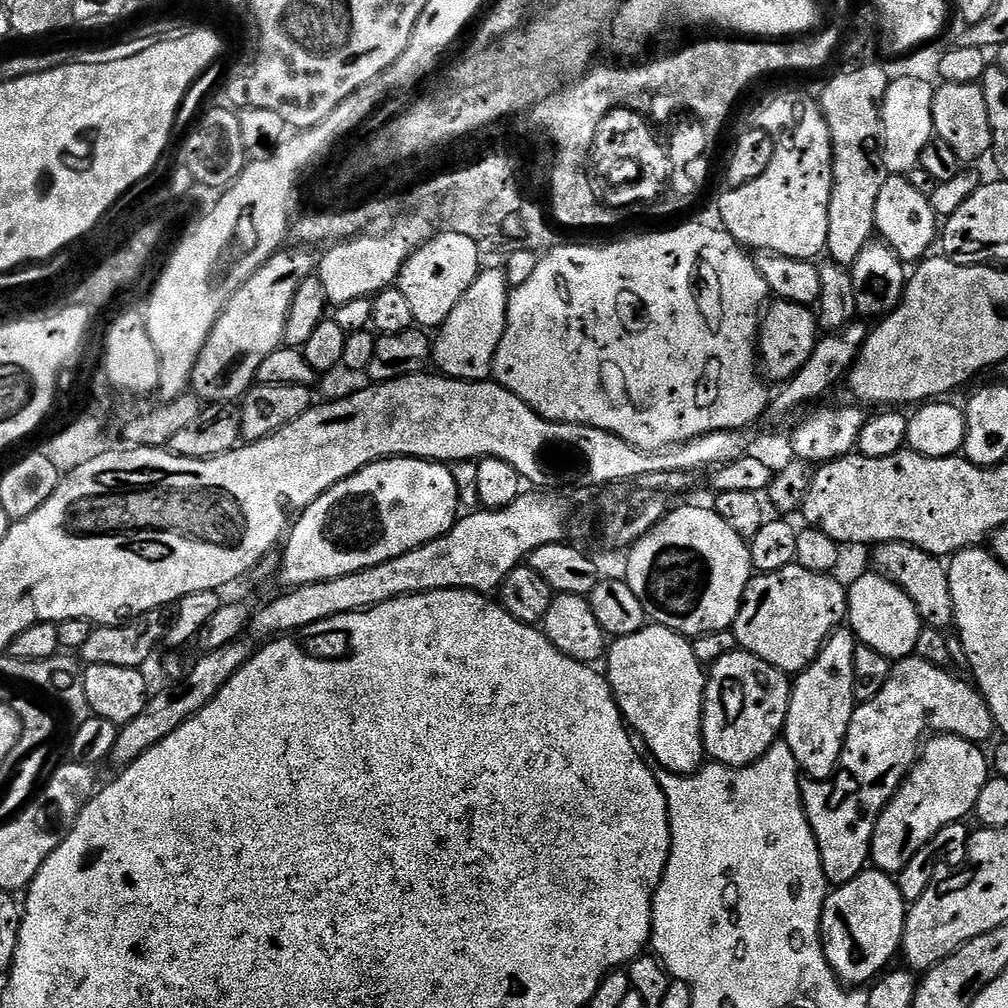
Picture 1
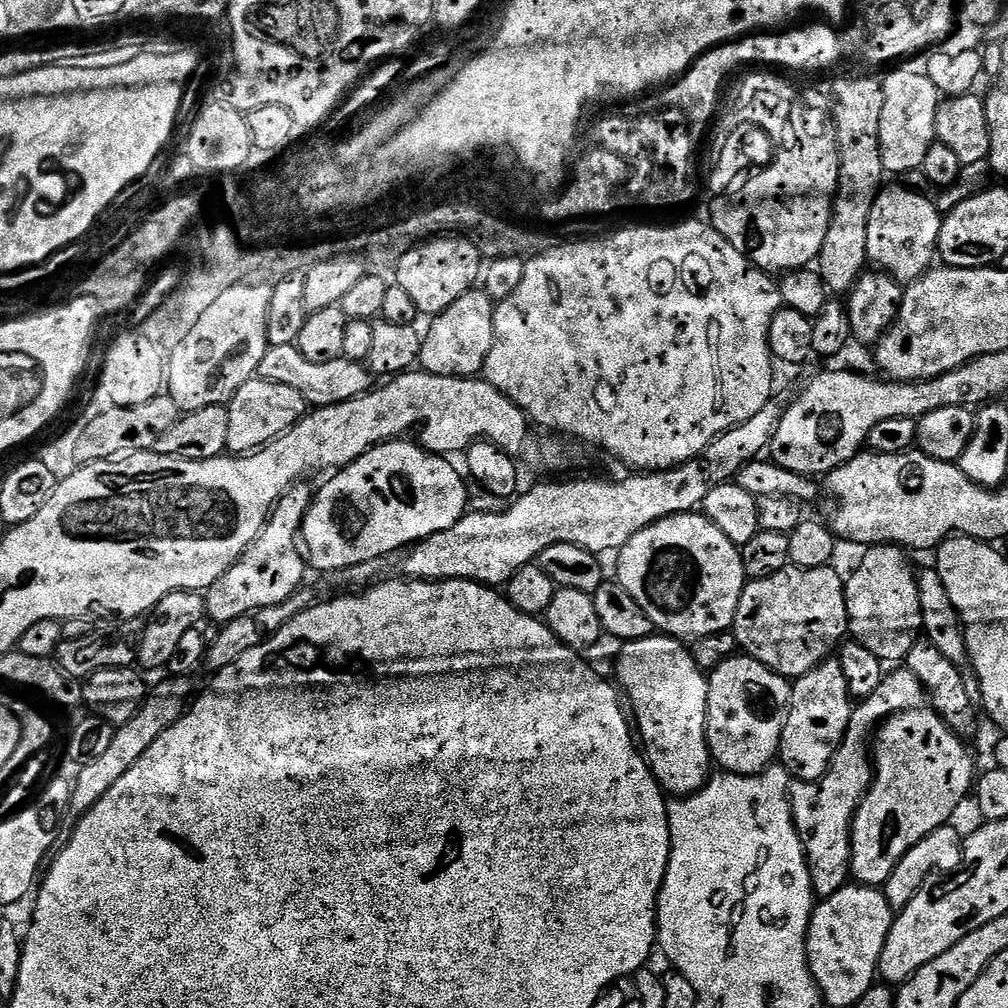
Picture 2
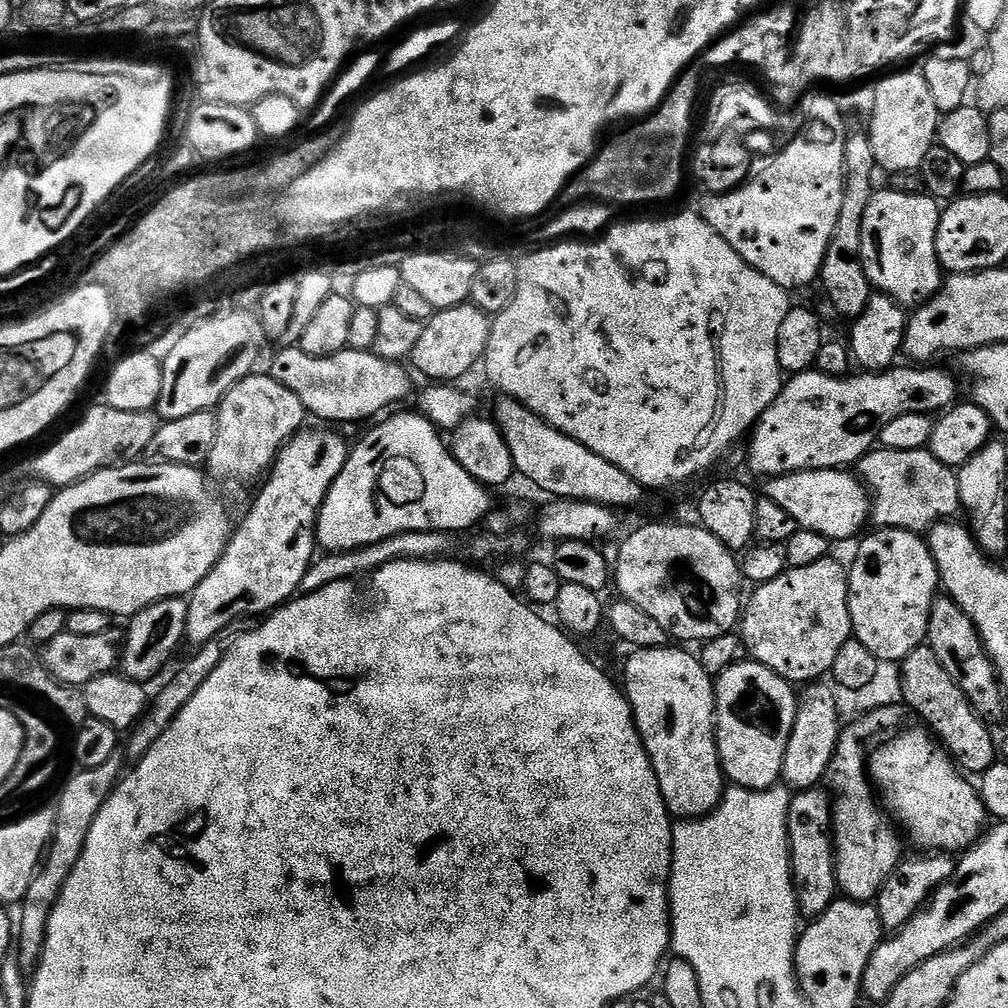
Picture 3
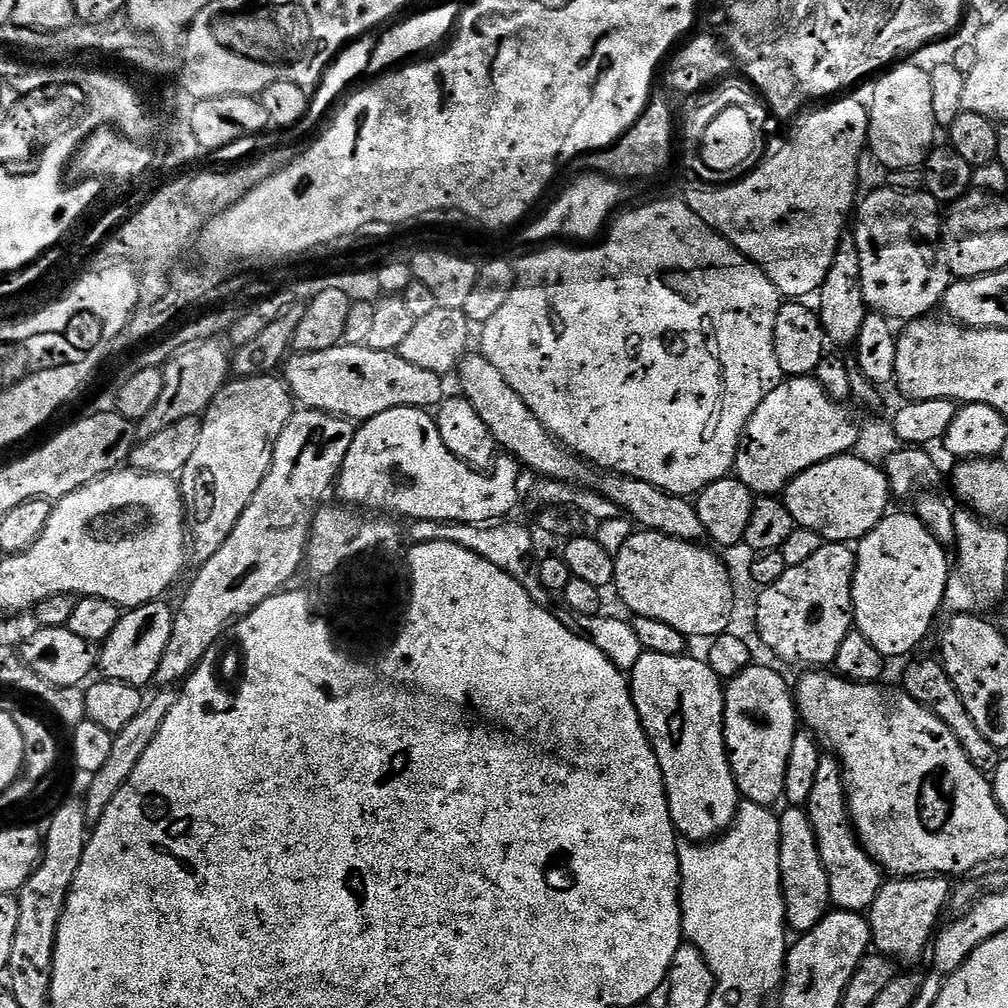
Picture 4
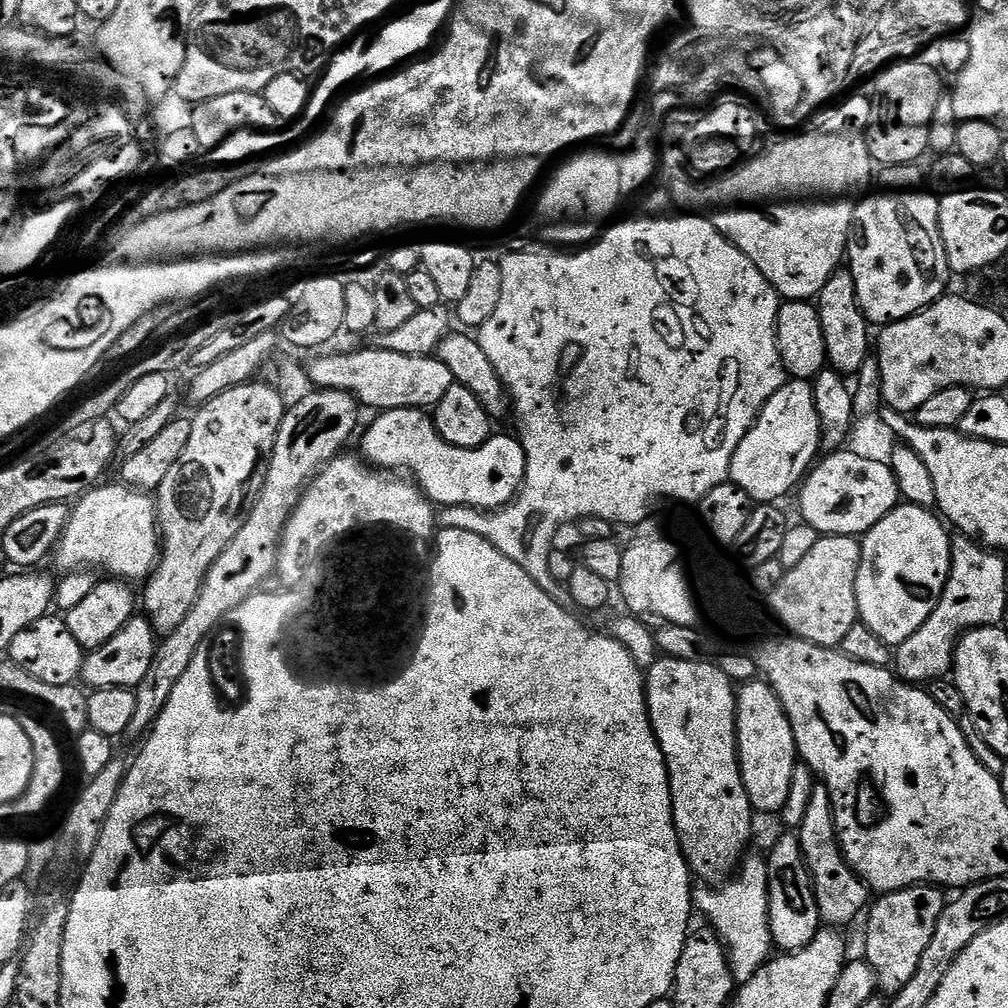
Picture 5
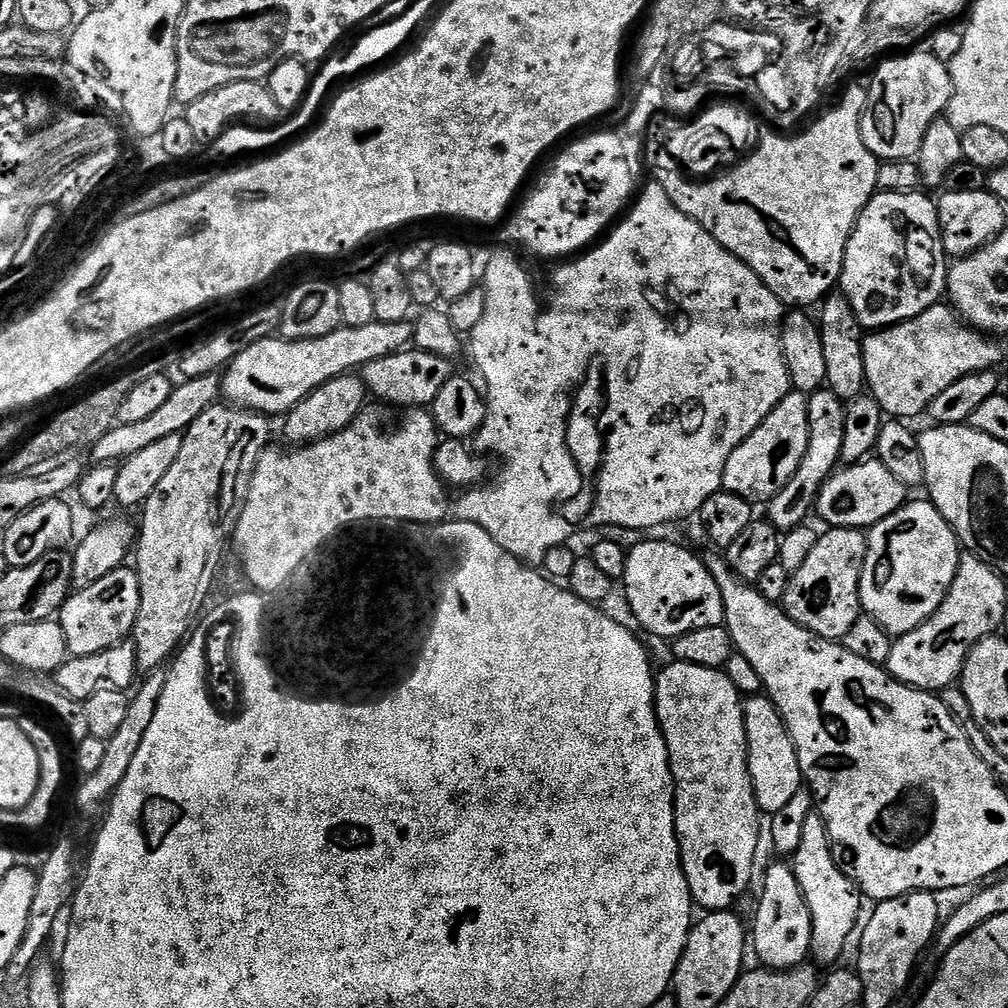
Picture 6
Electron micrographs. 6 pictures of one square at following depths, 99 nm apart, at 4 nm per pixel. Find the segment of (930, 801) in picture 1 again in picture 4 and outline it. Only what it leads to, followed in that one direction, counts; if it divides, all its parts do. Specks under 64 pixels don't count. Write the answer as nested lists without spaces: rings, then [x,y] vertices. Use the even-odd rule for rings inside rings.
[[[831,754],[820,757],[806,811],[818,838],[818,854],[822,854],[826,878],[830,880],[831,907],[841,912],[867,913],[880,893],[882,869],[861,846],[860,838],[852,826],[852,816],[848,813],[848,794],[844,790],[844,772],[839,760]]]

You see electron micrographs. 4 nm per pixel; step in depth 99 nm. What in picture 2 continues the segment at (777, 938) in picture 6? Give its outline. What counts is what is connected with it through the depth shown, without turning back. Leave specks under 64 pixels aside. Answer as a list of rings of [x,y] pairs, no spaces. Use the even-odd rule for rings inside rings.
[[[906,666],[897,668],[900,668],[897,672],[889,671],[885,675],[878,690],[874,690],[874,694],[870,694],[853,707],[844,740],[834,754],[826,775],[821,780],[792,780],[788,785],[788,801],[792,804],[794,826],[798,830],[798,838],[802,842],[804,853],[808,859],[812,890],[817,897],[833,896],[839,888],[845,887],[849,883],[852,871],[852,820],[856,817],[856,808],[862,802],[864,795],[868,793],[868,787],[872,785],[874,760],[870,755],[870,741],[873,739],[877,727],[883,724],[889,716],[925,707],[926,693],[922,682],[918,682],[918,678]]]

